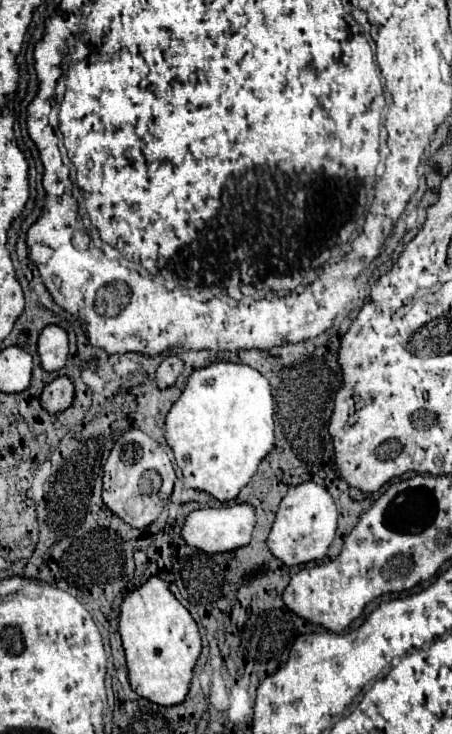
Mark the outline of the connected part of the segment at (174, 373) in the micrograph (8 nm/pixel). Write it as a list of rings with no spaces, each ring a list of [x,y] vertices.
[[[168,356],[156,370],[156,384],[158,388],[170,388],[176,384],[176,378],[182,374],[182,360],[178,356]]]

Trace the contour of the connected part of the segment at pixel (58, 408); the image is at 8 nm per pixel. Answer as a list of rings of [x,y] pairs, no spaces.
[[[58,376],[40,394],[40,404],[46,412],[56,414],[66,410],[74,400],[74,386],[68,376]]]

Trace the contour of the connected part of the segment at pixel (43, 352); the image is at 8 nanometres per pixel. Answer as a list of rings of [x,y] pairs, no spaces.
[[[46,326],[38,338],[40,366],[46,372],[56,372],[68,358],[68,336],[60,326]]]

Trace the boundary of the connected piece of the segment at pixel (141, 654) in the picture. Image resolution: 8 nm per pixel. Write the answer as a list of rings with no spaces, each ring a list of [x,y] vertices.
[[[152,576],[146,584],[124,598],[120,606],[120,636],[132,690],[160,706],[182,704],[190,688],[190,678],[200,656],[202,640],[194,618],[176,600],[162,578]]]

